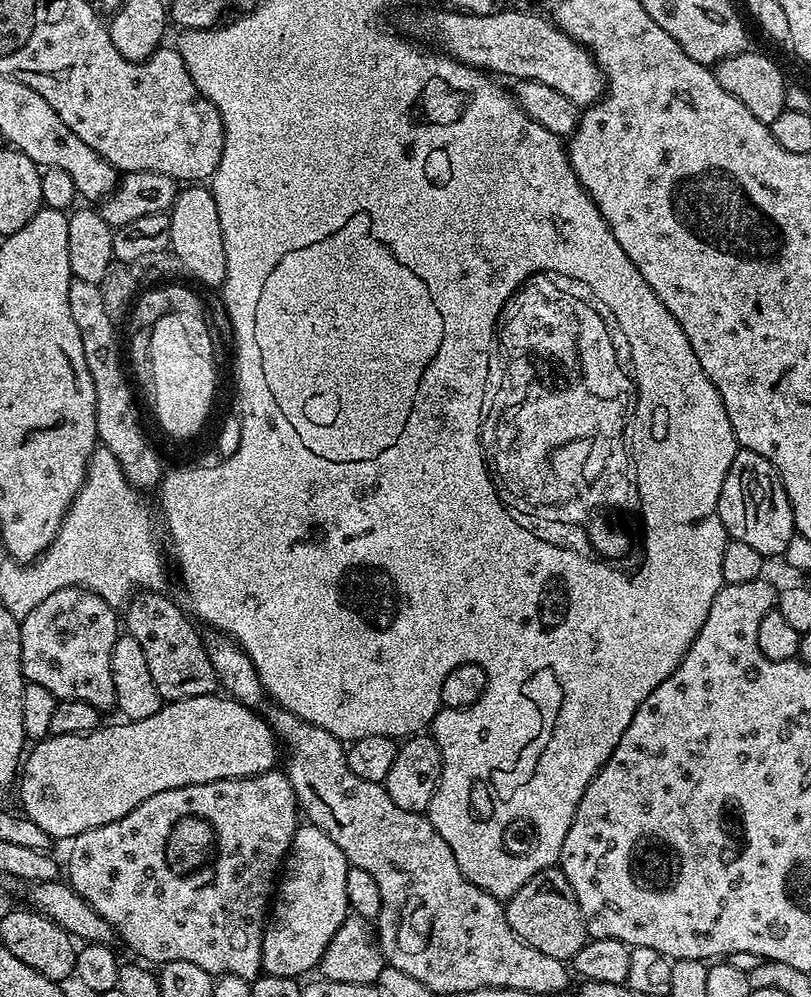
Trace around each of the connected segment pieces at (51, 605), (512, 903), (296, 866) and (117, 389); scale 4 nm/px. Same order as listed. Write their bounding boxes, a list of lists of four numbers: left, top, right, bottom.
[[20,588,118,710],[504,866,590,962],[262,822,350,978],[70,279,162,490]]

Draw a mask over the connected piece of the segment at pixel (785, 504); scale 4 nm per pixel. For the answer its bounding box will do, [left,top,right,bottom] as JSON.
[717,449,795,558]

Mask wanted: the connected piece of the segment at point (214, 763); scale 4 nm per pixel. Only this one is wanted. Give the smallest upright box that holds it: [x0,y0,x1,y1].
[18,694,278,842]

